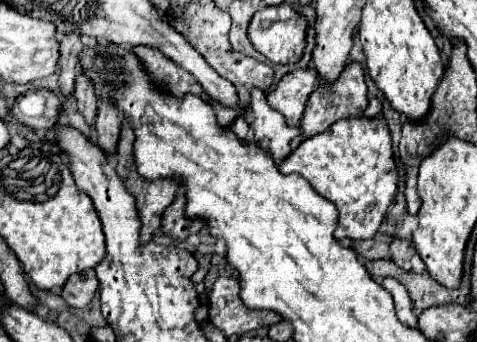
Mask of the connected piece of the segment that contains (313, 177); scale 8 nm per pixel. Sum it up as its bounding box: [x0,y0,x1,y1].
[280,118,398,238]

